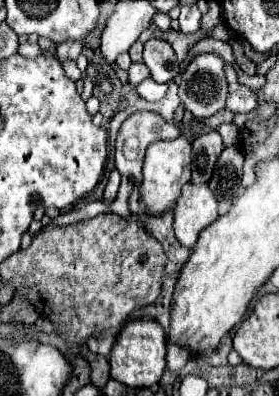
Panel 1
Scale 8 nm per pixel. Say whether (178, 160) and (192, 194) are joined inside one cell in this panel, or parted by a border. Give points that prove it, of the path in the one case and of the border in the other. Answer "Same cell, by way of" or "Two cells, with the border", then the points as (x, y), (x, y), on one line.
Two cells, with the border (171, 210), (176, 205), (177, 199), (181, 194), (182, 188), (187, 183), (190, 182)

